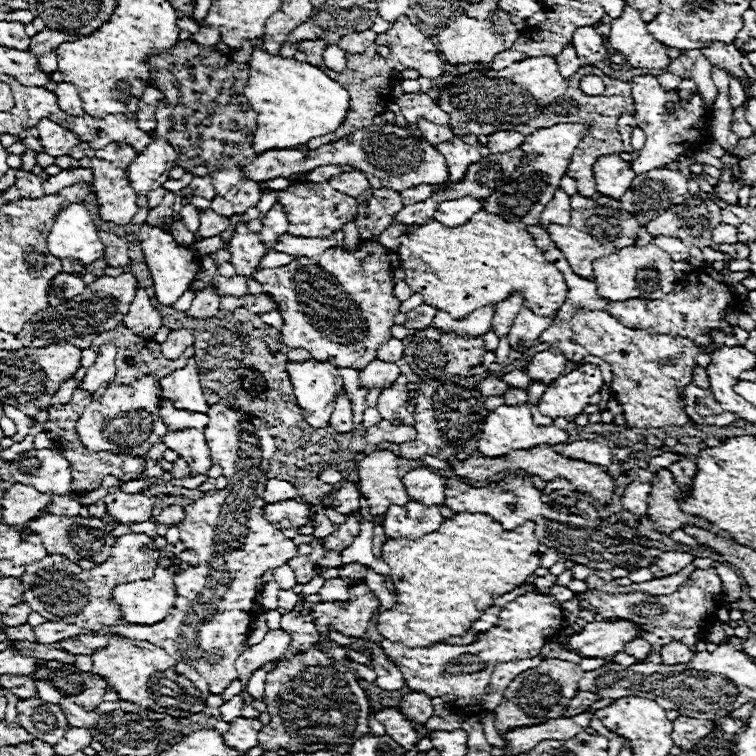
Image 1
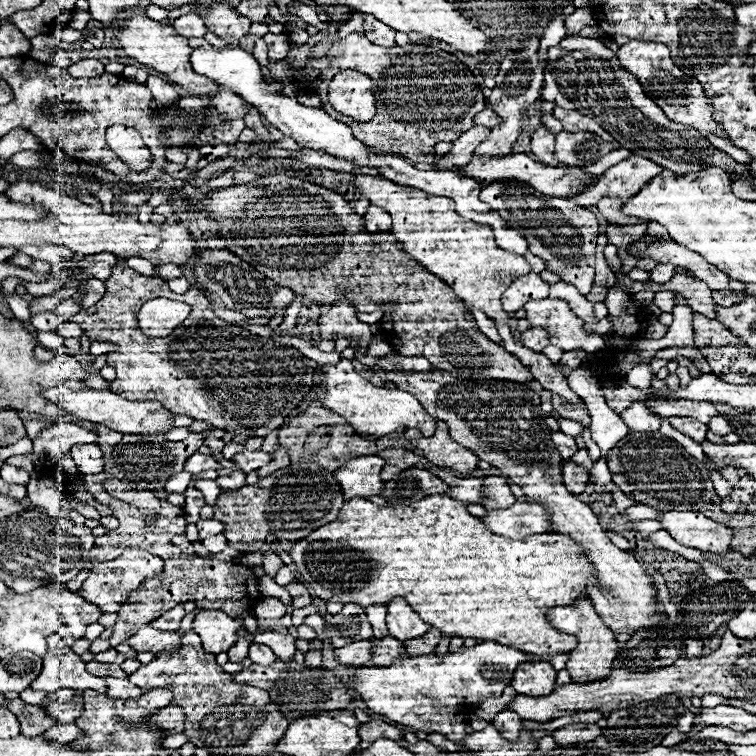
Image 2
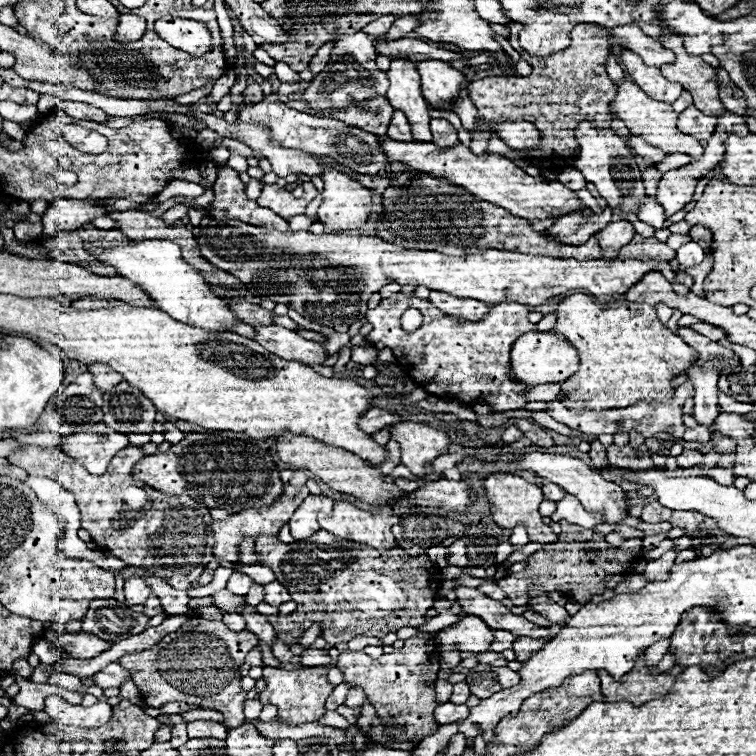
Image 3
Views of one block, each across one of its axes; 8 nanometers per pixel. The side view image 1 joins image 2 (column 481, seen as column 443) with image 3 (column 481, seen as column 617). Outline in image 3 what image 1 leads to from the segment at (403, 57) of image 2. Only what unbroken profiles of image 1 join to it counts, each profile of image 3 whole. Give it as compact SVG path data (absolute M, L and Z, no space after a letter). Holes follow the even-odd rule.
M578 24L576 28L572 28L570 32L570 46L558 54L552 54L548 58L536 58L524 52L524 60L530 62L532 66L532 74L526 78L500 78L500 76L488 76L482 80L474 80L468 84L468 96L474 102L478 116L482 122L488 124L500 124L500 122L516 122L516 120L526 120L532 122L538 132L540 132L540 144L536 148L528 148L528 150L516 150L518 160L514 160L514 164L518 162L568 162L570 160L570 152L578 150L578 142L576 142L576 126L584 120L592 120L596 124L596 128L610 128L612 122L612 114L608 110L608 104L614 98L614 82L608 78L606 74L606 58L612 52L612 36L606 30L600 30L594 24ZM474 130L474 132L470 132L470 134L472 134L470 150L472 150L474 154L484 154L486 148L488 148L488 142L498 136L496 130L492 130L492 132L476 132L476 130Z

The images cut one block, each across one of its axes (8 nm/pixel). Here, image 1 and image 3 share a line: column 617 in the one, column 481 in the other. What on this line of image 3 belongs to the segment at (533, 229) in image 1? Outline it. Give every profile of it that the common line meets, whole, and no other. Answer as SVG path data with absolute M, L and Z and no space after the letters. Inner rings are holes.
M402 292L392 298L382 300L376 308L368 310L366 320L374 326L366 336L370 344L384 342L396 356L396 362L402 366L404 374L418 382L426 392L444 396L450 400L460 400L472 404L474 400L482 400L490 404L492 410L520 410L526 406L522 396L528 386L508 380L510 376L510 348L518 336L534 330L534 324L528 322L530 310L524 304L504 302L490 306L490 312L480 322L468 322L456 316L448 316L432 306L428 300L416 296L404 296ZM408 308L418 308L424 316L422 326L414 334L406 334L400 328L400 316ZM476 386L476 392L468 392Z

